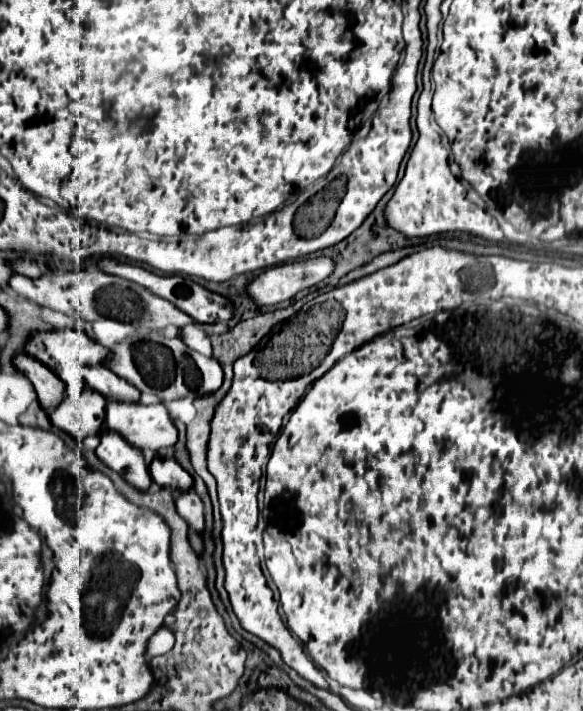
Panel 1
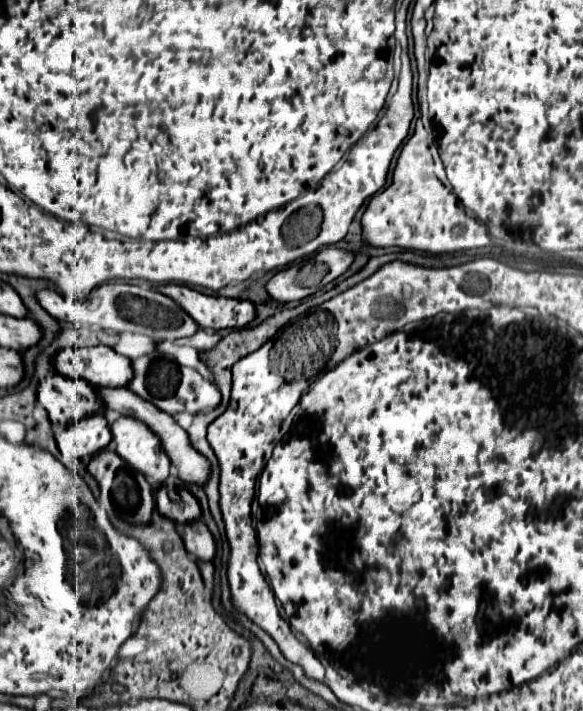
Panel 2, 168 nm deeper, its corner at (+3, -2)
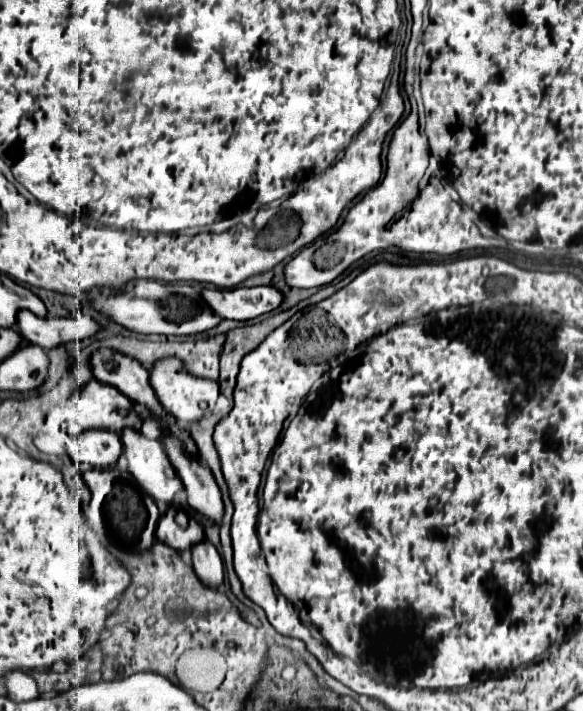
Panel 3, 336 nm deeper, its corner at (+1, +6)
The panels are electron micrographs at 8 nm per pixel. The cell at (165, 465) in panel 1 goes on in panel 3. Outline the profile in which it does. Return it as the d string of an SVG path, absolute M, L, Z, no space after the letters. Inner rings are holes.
M168 509L160 523L158 523L158 531L156 531L156 537L162 541L162 543L168 543L170 547L174 547L176 551L186 551L190 549L194 543L202 541L204 537L204 527L198 519L190 519L186 527L180 527L176 521L174 521L174 509Z

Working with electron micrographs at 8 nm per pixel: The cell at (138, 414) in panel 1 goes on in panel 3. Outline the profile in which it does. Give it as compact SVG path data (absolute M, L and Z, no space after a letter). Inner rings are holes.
M126 429L122 431L122 447L124 447L124 457L128 459L128 471L132 473L132 477L138 481L138 485L152 495L152 499L160 505L160 507L172 507L174 505L174 495L178 489L182 489L182 481L178 479L174 467L168 461L168 455L164 453L164 447L158 439L148 439L146 435L142 435L140 431L134 429Z

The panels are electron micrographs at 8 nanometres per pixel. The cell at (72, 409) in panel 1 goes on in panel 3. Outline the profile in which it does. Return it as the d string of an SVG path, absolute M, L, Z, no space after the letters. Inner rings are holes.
M84 431L76 437L80 449L80 463L84 469L108 469L116 465L122 443L114 431Z

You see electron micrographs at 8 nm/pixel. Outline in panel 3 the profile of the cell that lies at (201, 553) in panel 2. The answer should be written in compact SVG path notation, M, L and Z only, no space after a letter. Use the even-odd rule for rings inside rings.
M200 541L192 547L192 565L196 575L208 587L216 587L224 579L224 565L218 549L210 541Z

